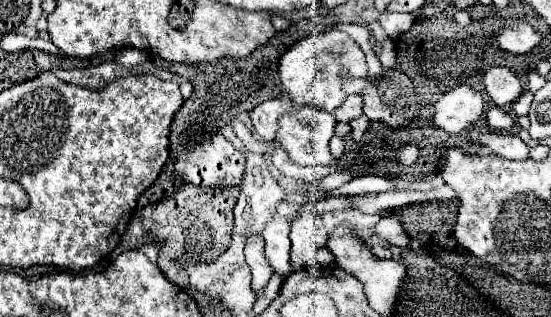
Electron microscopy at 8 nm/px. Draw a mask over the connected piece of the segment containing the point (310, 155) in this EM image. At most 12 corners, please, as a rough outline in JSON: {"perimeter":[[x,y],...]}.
{"perimeter":[[316,108],[282,116],[278,142],[296,164],[332,166],[336,120]]}

